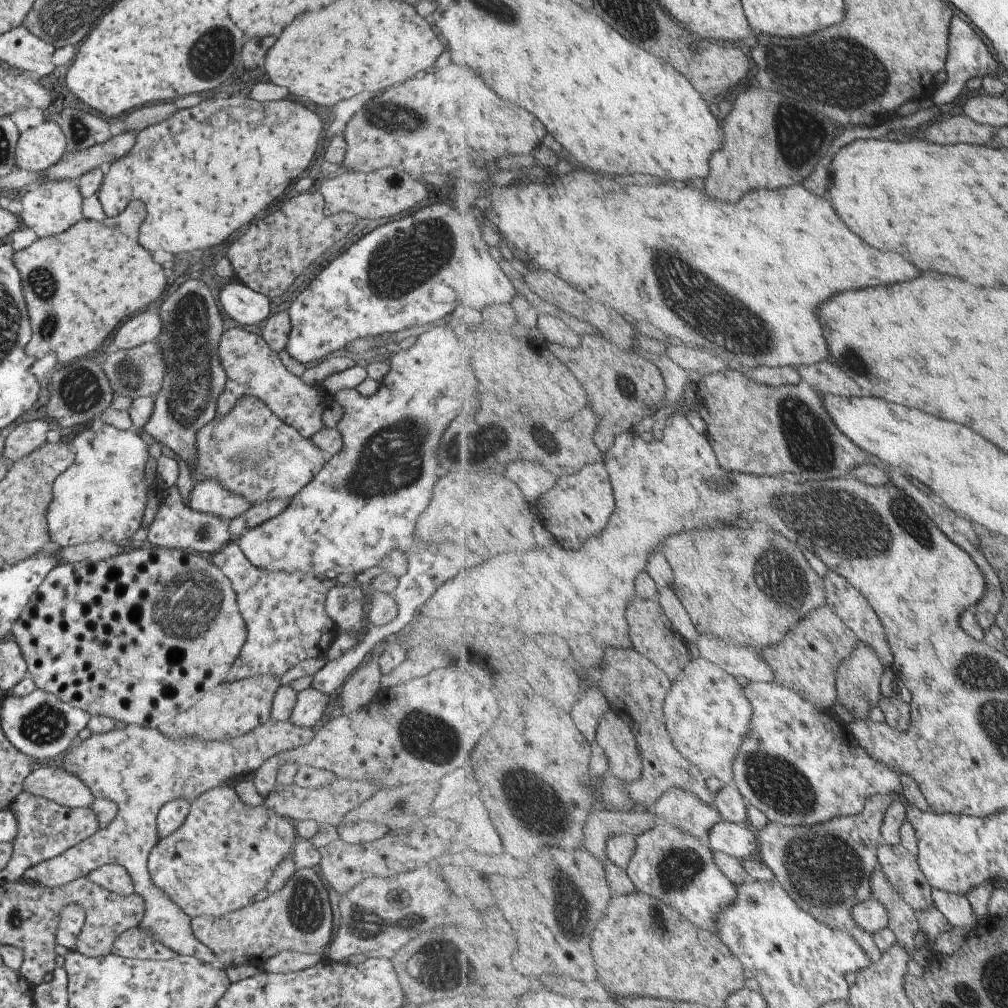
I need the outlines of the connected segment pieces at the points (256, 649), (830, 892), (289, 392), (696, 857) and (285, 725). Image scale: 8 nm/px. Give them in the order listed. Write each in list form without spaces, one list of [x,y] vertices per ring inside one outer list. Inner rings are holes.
[[[231,541],[223,545],[216,553],[212,553],[208,559],[229,579],[231,588],[236,594],[236,607],[246,628],[246,637],[240,648],[238,657],[229,667],[223,682],[234,683],[243,679],[258,676],[271,675],[280,679],[281,675],[289,668],[295,666],[301,660],[307,658],[321,658],[335,637],[334,622],[326,615],[323,608],[329,585],[323,584],[312,574],[300,572],[294,573],[270,573],[253,566],[246,556],[239,550],[238,544]]]
[[[901,793],[875,795],[866,801],[865,810],[858,815],[839,817],[820,825],[805,827],[788,827],[779,823],[769,823],[759,831],[760,849],[757,858],[764,860],[771,868],[775,880],[785,887],[785,892],[794,897],[795,902],[823,923],[849,933],[870,955],[872,962],[881,960],[882,953],[875,937],[859,927],[854,921],[854,908],[863,901],[873,898],[871,894],[871,874],[881,868],[878,859],[878,848],[883,843],[882,824],[889,807],[895,801],[906,802]]]
[[[240,327],[222,332],[218,342],[218,359],[226,374],[224,391],[216,400],[216,414],[225,414],[237,399],[251,395],[262,400],[275,416],[285,424],[291,425],[303,437],[308,439],[323,428],[320,419],[322,410],[329,401],[327,392],[321,386],[303,384],[299,377],[293,376],[279,360],[278,354],[271,350],[261,336],[247,333]]]
[[[665,822],[655,824],[636,841],[637,848],[626,871],[637,890],[673,905],[698,927],[716,934],[718,914],[738,898],[738,888],[718,867],[707,842]]]
[[[269,719],[243,736],[224,741],[166,739],[158,729],[146,729],[139,725],[111,729],[100,735],[91,734],[86,740],[77,741],[71,746],[58,759],[59,766],[66,773],[80,779],[93,798],[114,802],[115,818],[105,829],[98,829],[60,855],[33,865],[24,872],[23,878],[28,883],[55,888],[85,877],[88,871],[103,865],[122,866],[131,877],[134,893],[144,902],[142,919],[137,928],[147,931],[177,955],[195,957],[219,969],[222,964],[192,935],[190,916],[173,901],[165,898],[164,892],[151,882],[146,869],[146,858],[158,841],[156,814],[163,804],[187,796],[187,791],[203,794],[209,789],[224,786],[232,777],[255,771],[269,756],[307,744],[314,733],[315,730],[293,726],[289,720]]]

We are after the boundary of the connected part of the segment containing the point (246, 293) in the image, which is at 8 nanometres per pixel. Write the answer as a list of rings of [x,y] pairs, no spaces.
[[[239,280],[224,281],[218,300],[223,312],[241,326],[251,326],[265,320],[271,309],[268,297],[247,288]]]

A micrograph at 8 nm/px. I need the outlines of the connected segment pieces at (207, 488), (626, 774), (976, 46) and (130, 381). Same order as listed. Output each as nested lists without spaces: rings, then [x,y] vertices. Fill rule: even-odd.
[[[214,479],[191,488],[185,506],[195,512],[230,520],[243,514],[251,505],[242,496],[223,489]]]
[[[607,711],[599,720],[595,741],[609,760],[609,772],[620,779],[640,779],[644,764],[633,730],[615,714]]]
[[[957,12],[950,28],[950,44],[946,64],[947,80],[941,88],[931,95],[931,98],[935,105],[953,102],[965,90],[965,86],[971,78],[975,78],[975,76],[983,77],[985,74],[997,76],[1001,70],[1002,65],[987,39],[967,17]]]
[[[153,340],[150,344],[139,345],[129,350],[109,351],[108,356],[100,367],[114,396],[127,396],[127,398],[131,399],[154,397],[157,394],[155,387],[158,386],[160,378],[164,375],[162,357],[156,340]]]

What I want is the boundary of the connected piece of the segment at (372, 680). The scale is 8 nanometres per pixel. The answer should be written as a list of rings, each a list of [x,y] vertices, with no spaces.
[[[376,654],[367,656],[340,686],[341,715],[354,716],[363,705],[376,697],[381,675],[377,658]]]

